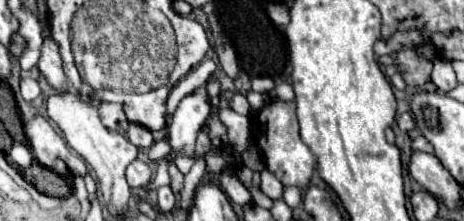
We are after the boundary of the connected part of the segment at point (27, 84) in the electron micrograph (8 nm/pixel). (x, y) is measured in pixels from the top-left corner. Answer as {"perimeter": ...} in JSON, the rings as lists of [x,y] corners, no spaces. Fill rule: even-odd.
{"perimeter":[[[21,79],[21,97],[25,101],[33,101],[41,95],[41,89],[39,89],[39,83],[35,79]]]}

